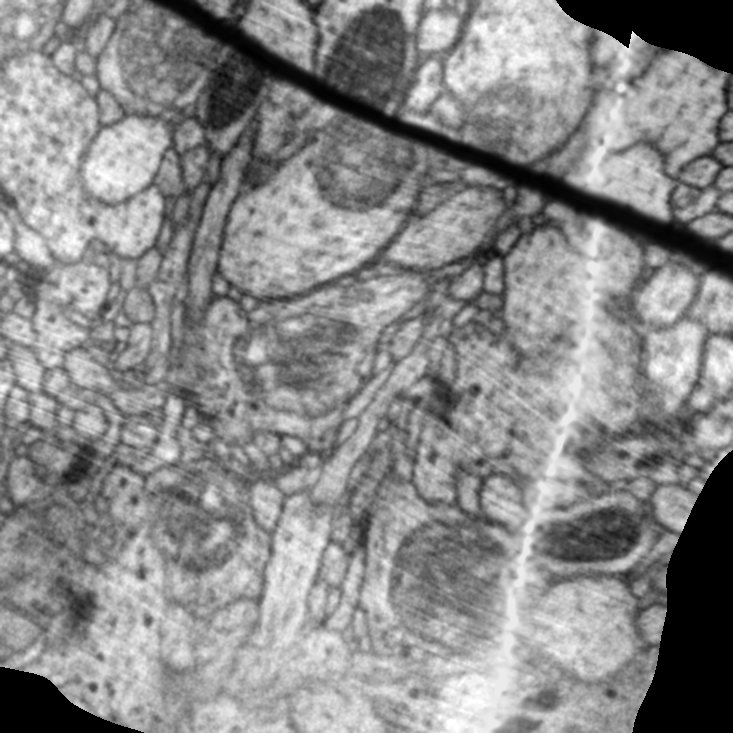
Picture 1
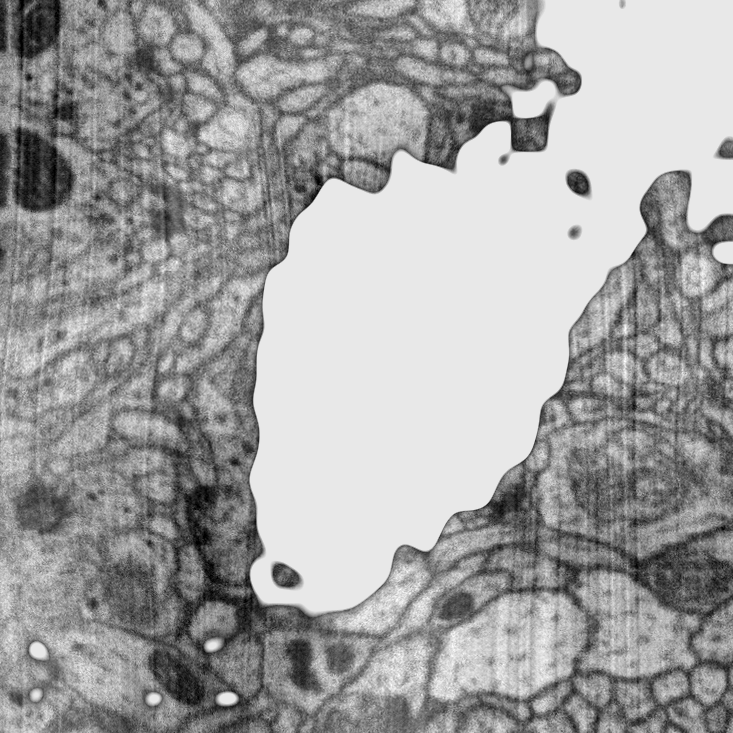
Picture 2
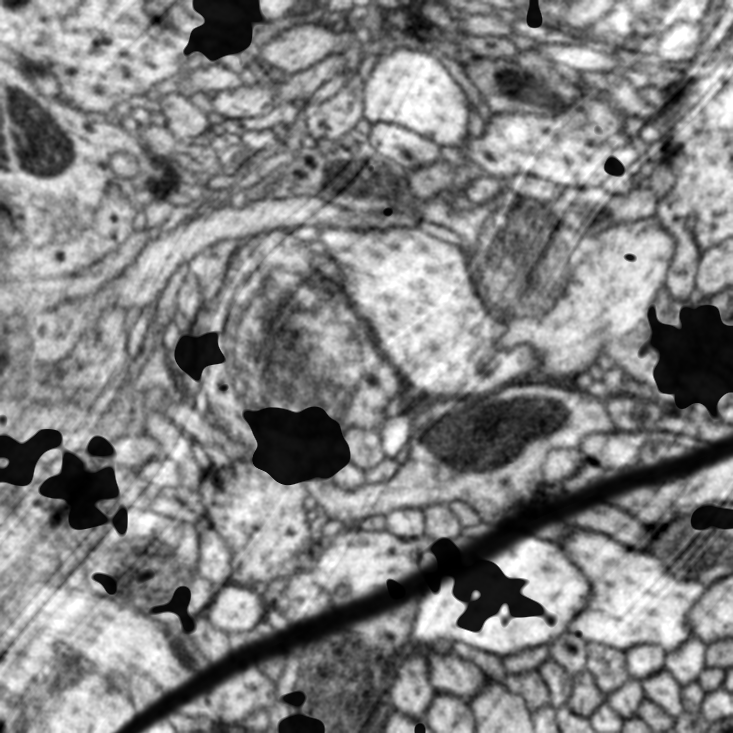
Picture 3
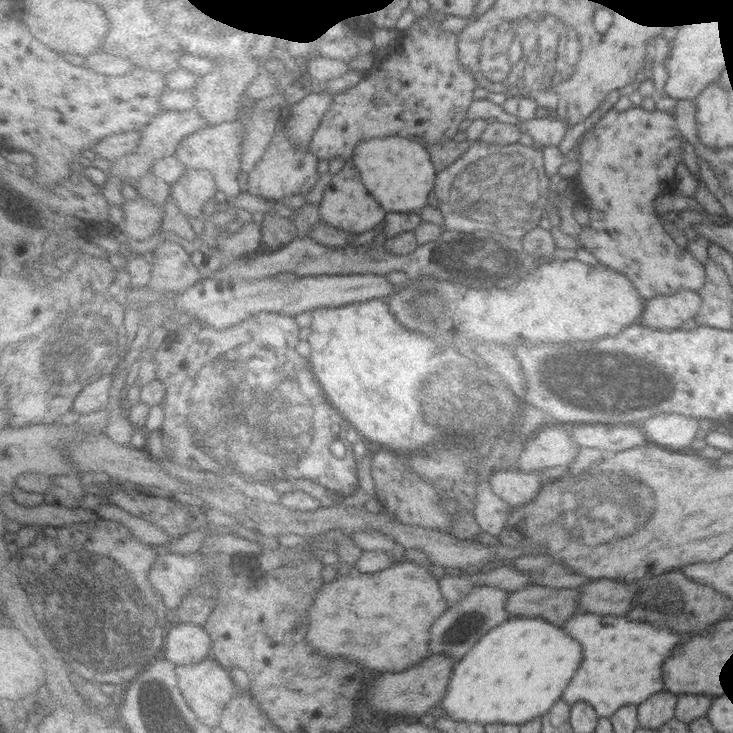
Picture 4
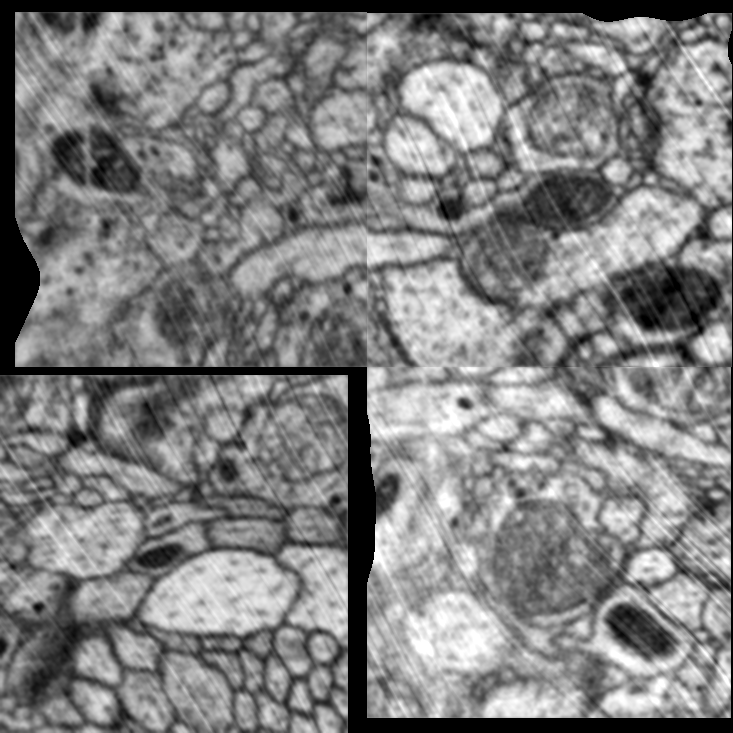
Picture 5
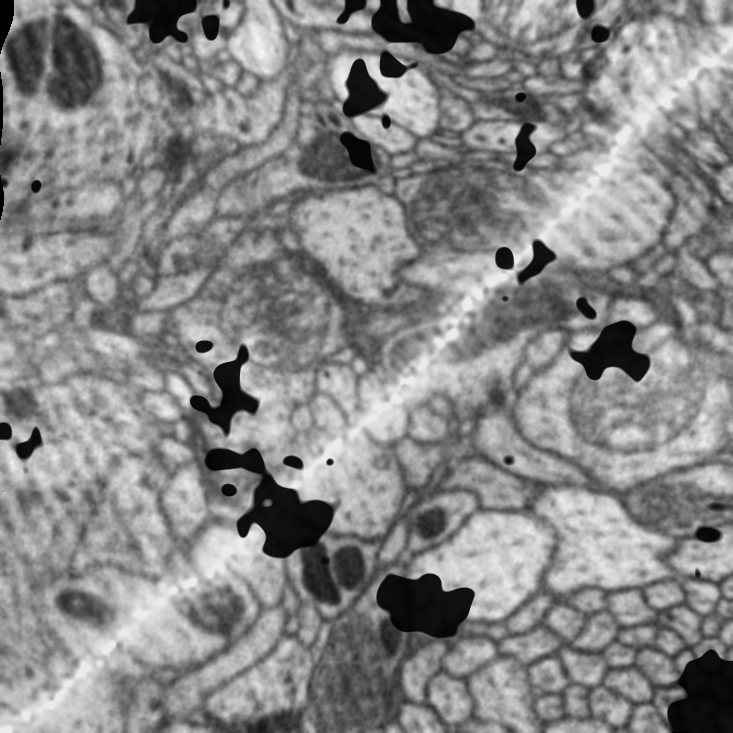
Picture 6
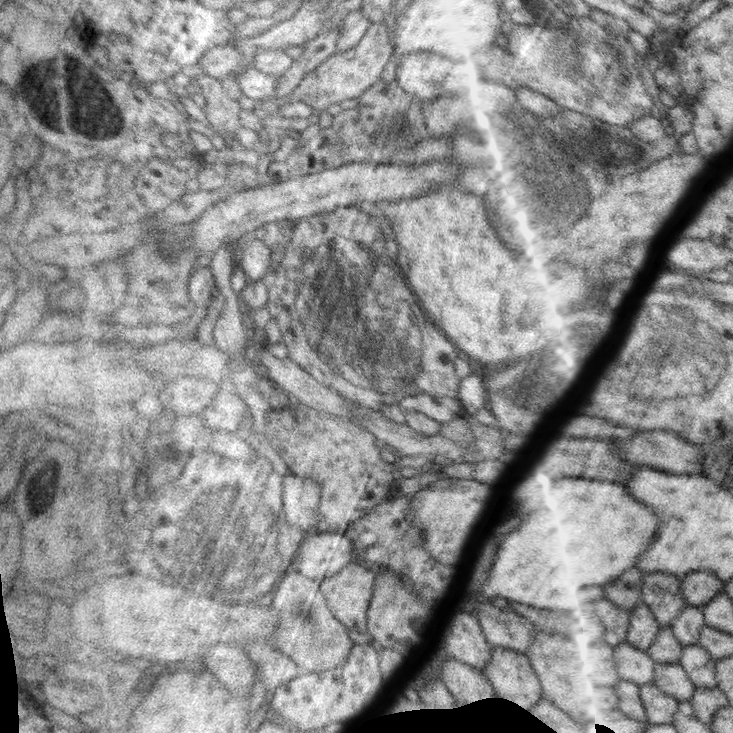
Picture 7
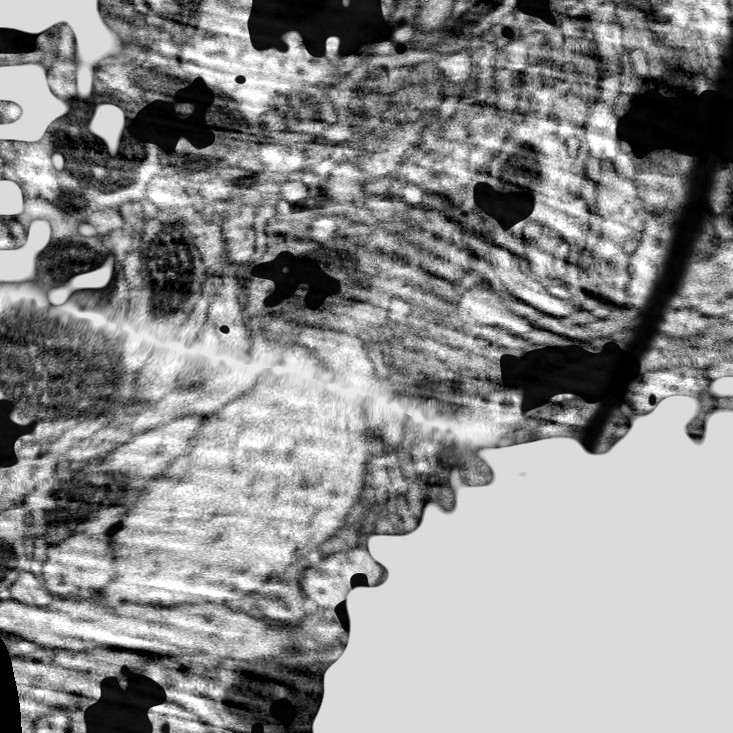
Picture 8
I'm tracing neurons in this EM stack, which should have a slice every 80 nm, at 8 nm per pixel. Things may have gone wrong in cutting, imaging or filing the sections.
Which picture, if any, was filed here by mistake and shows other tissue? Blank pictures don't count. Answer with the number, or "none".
8

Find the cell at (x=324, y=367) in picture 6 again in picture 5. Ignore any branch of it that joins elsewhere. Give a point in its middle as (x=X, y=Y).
(x=51, y=443)

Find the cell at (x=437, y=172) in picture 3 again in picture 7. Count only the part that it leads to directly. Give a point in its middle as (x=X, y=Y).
(x=441, y=116)

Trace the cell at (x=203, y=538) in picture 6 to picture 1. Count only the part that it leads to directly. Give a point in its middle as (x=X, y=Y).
(x=501, y=499)

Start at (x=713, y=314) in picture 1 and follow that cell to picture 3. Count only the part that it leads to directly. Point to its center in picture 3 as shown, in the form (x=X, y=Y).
(x=453, y=720)

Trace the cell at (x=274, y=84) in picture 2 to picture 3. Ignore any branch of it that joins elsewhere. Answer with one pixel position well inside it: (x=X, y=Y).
(x=305, y=47)

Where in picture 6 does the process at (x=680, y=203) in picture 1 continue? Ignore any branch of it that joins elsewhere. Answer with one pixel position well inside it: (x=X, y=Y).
(x=629, y=606)

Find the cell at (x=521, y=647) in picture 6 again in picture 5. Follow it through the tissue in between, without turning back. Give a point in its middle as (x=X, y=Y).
(x=229, y=663)

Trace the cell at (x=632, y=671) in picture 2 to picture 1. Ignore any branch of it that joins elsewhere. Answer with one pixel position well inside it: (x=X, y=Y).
(x=680, y=104)

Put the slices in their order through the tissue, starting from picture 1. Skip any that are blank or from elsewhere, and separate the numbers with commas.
1, 4, 5, 7, 3, 2, 6

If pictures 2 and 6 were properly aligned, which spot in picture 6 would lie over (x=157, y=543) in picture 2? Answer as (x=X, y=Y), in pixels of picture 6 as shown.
(x=153, y=459)

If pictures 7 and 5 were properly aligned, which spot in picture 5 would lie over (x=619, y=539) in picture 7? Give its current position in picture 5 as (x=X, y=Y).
(x=257, y=599)

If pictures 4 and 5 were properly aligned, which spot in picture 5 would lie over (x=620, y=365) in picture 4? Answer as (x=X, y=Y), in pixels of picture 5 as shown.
(x=680, y=275)

